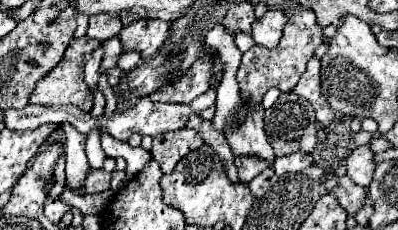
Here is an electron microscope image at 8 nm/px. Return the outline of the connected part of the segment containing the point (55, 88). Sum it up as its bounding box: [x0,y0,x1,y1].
[31,37,101,113]

